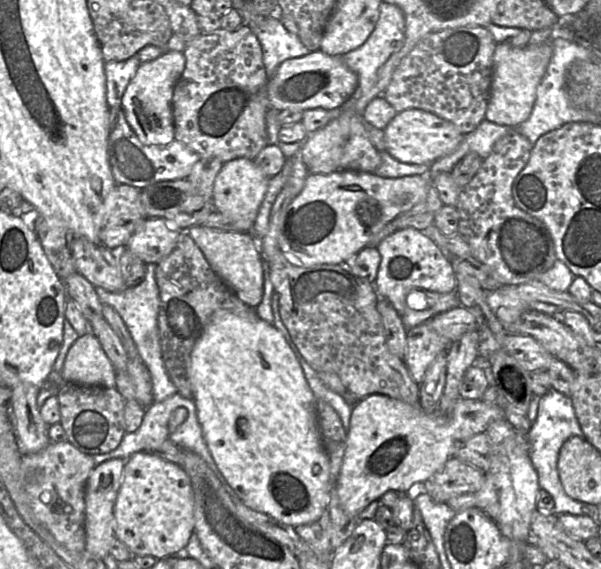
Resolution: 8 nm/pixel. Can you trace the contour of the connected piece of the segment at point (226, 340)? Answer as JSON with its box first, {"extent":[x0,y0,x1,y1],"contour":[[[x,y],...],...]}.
{"extent":[190,310,331,527],"contour":[[[227,310],[216,311],[195,343],[190,356],[190,373],[195,390],[194,401],[208,450],[225,481],[248,507],[293,527],[317,521],[328,508],[331,493],[330,461],[324,450],[316,421],[314,397],[306,382],[295,353],[282,333],[261,319],[256,313],[235,314]]]}

